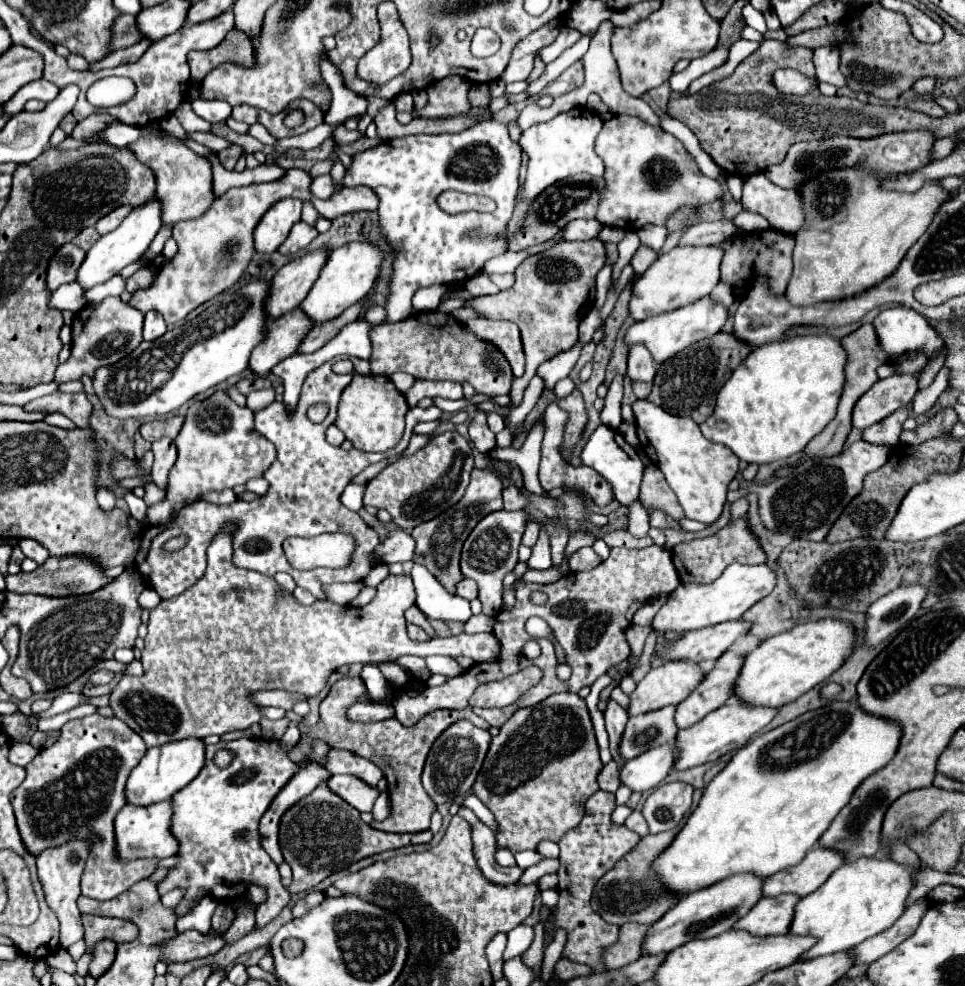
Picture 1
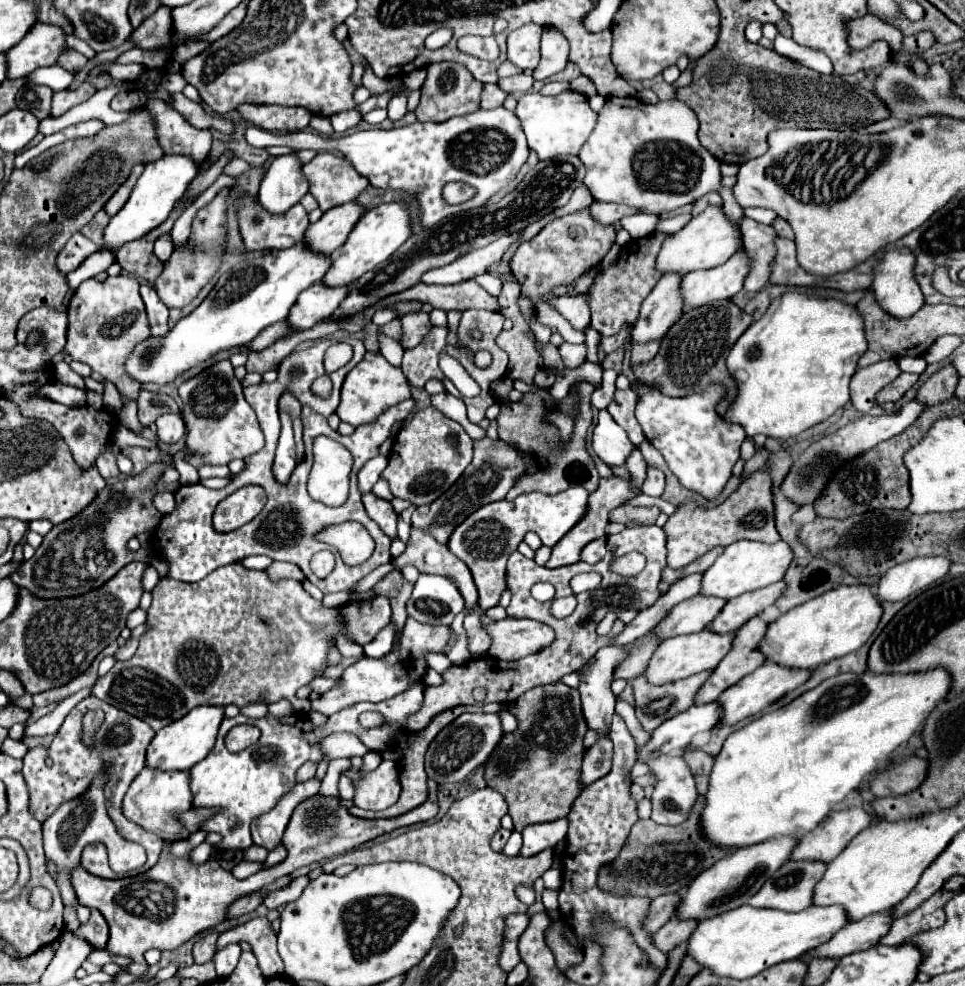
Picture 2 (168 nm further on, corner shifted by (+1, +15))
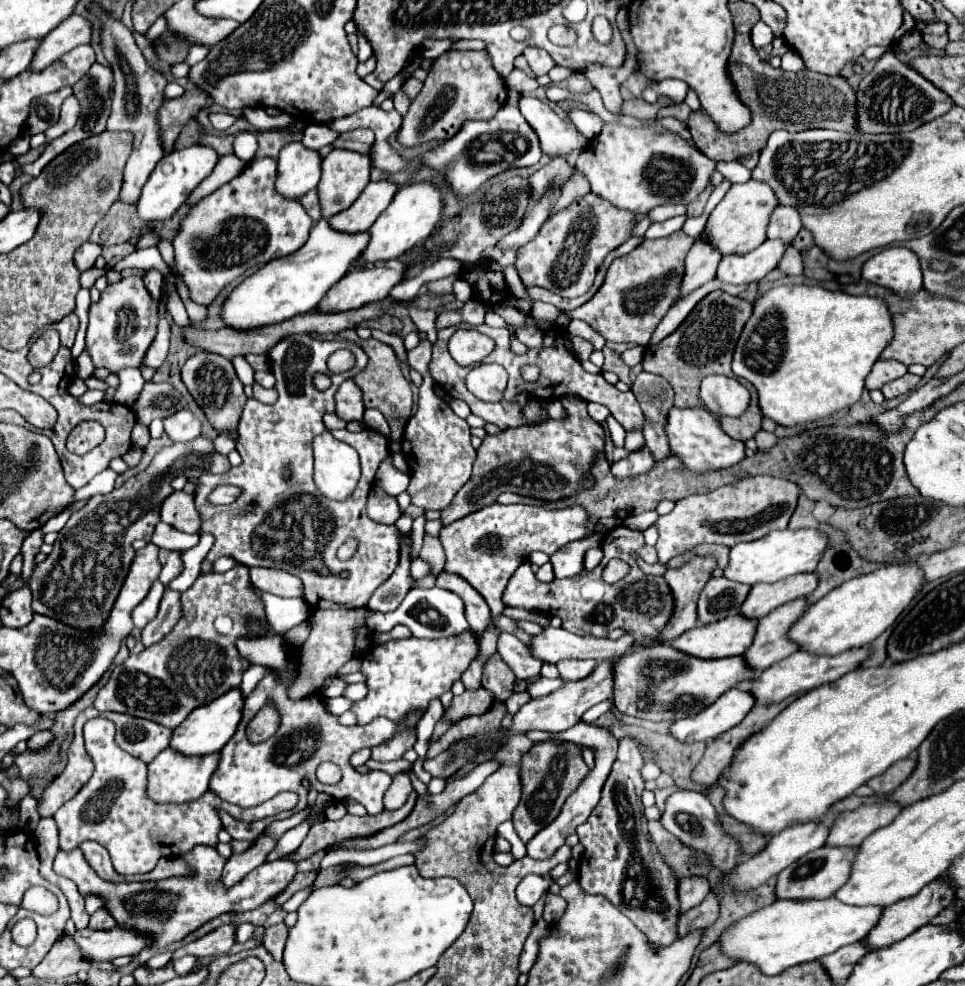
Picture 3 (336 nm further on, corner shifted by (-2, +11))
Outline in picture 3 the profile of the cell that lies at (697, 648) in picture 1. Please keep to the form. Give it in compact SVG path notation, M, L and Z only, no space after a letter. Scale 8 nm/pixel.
M796 573L776 583L756 583L750 597L744 601L740 613L752 619L760 619L774 611L776 607L794 601L798 597L808 597L818 585L818 573Z

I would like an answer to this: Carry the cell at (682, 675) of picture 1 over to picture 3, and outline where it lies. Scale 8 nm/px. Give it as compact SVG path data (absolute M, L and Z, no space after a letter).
M732 615L720 621L698 625L672 641L672 647L694 657L734 657L742 655L754 641L756 619Z

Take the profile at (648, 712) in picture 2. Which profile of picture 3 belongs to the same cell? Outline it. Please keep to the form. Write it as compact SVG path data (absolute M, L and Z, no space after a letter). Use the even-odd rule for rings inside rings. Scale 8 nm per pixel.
M632 645L624 655L616 657L614 669L614 707L622 707L626 715L650 719L650 721L674 721L700 713L712 705L722 693L738 687L742 681L756 679L756 671L750 669L744 655L722 659L690 657L670 645ZM646 669L674 669L670 677L654 681Z

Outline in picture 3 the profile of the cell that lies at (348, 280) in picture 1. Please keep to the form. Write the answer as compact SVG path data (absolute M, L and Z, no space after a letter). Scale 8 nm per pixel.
M420 181L414 185L402 187L394 195L394 199L386 207L386 211L370 227L372 237L370 237L370 245L362 253L362 261L364 263L374 263L374 261L382 261L382 259L388 261L388 259L394 259L394 257L406 253L414 245L420 245L420 241L424 241L434 231L436 223L440 221L442 211L444 211L442 191L438 189L436 183Z

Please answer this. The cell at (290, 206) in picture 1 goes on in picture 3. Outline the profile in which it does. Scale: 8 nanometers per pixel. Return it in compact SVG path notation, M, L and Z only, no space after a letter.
M300 141L286 143L278 155L276 189L290 199L300 199L320 181L322 157Z

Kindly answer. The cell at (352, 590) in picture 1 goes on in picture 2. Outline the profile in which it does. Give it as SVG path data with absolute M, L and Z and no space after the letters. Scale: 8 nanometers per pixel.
M413 529L407 549L399 557L391 559L391 563L395 569L413 565L419 569L419 573L445 575L451 581L455 581L457 589L463 593L467 607L477 603L477 589L467 565L459 561L445 545L439 545L437 541L433 541L429 533Z

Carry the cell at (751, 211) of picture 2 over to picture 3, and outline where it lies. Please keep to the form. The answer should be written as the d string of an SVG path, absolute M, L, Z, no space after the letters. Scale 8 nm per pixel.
M778 207L774 211L774 217L770 221L770 231L768 237L770 239L784 239L784 241L792 241L798 231L802 229L802 221L800 221L800 213L798 209L790 209L790 207Z

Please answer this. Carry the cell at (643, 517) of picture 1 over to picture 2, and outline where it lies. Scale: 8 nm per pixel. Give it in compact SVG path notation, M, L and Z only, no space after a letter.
M635 449L631 453L631 457L627 459L627 465L625 467L627 467L629 475L631 475L631 487L633 487L633 491L635 493L641 493L641 485L643 485L645 475L647 475L647 465L645 465L639 449Z

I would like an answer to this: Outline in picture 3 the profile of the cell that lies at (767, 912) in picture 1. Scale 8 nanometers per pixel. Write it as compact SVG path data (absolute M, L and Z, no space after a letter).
M824 845L802 859L794 861L790 867L786 867L778 875L778 885L776 885L776 895L780 899L826 899L834 895L850 877L850 869L854 863L854 857L858 853L858 847L830 847Z

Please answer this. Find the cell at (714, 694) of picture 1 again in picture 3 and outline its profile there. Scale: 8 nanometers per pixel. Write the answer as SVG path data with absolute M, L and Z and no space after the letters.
M794 599L758 621L758 633L754 637L754 643L744 653L752 669L764 671L800 649L798 643L788 639L788 631L798 621L798 617L804 615L806 609L806 599Z

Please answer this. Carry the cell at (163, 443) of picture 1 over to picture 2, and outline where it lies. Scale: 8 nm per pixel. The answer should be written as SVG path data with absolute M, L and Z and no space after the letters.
M169 413L157 419L157 437L161 443L177 443L185 435L185 425L179 413Z

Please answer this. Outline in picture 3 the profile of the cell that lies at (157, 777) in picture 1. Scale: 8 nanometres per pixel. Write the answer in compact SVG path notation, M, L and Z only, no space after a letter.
M230 689L222 697L218 697L218 701L212 701L210 705L202 705L202 709L194 709L194 713L190 713L190 717L186 717L186 721L182 721L178 729L174 729L174 737L170 745L174 745L178 753L196 755L196 757L202 757L206 753L218 753L236 733L238 723L242 719L242 709L244 709L242 691Z

